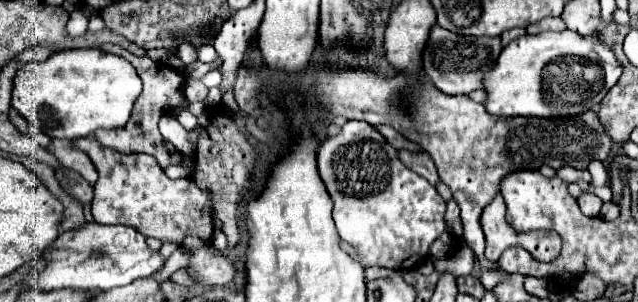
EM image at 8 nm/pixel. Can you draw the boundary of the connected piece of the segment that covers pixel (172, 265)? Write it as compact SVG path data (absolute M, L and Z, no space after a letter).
M177 248L177 250L169 256L169 260L163 264L163 270L159 270L159 274L153 274L153 278L155 278L157 282L163 282L163 278L169 278L175 270L179 270L181 266L187 266L187 262L189 262L189 254L187 254L185 250L181 250L181 248Z

